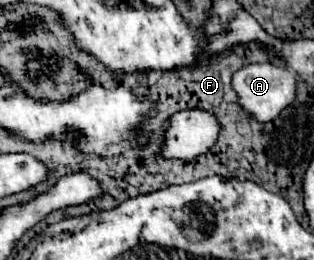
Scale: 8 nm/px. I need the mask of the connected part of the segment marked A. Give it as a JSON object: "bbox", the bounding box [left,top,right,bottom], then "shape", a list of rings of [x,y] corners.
{"bbox":[232,63,298,121],"shape":[[[252,63],[242,67],[234,73],[232,79],[234,91],[240,97],[240,105],[256,119],[256,121],[272,121],[276,119],[288,105],[294,103],[298,93],[298,75],[288,65],[274,65],[266,63]]]}

